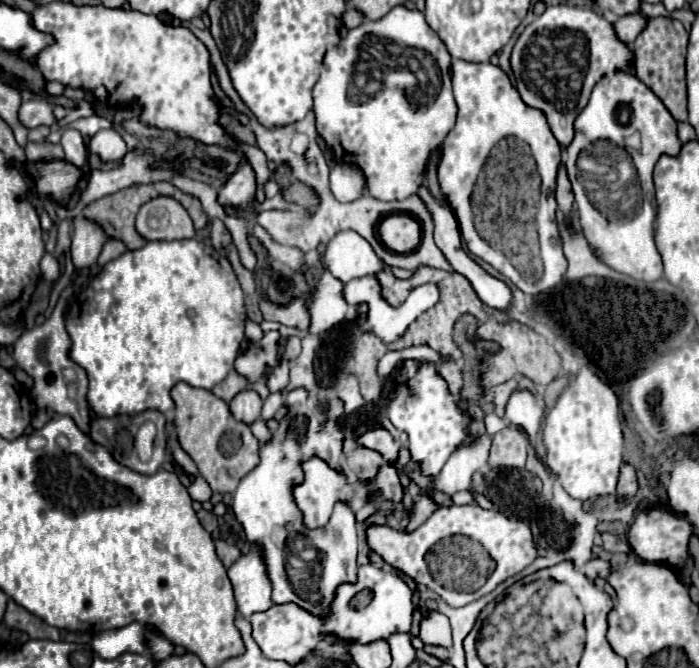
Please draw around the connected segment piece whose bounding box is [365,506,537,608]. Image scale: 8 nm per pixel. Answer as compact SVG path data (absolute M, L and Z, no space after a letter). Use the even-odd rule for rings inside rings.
M449 506L449 508L439 508L435 510L415 532L405 532L405 530L397 530L391 528L387 524L377 526L371 524L367 526L367 544L371 550L375 550L389 566L397 568L399 572L407 574L409 578L413 578L417 584L425 584L429 590L433 590L435 594L439 594L449 606L457 608L457 606L465 606L469 604L473 598L479 600L481 596L493 592L501 582L505 582L507 578L519 574L523 568L527 568L535 558L537 558L537 548L532 538L532 532L528 520L515 518L514 516L506 516L499 510L485 510L481 506ZM445 536L469 536L471 540L477 540L487 552L489 556L495 560L495 570L491 574L491 578L487 578L487 582L481 588L465 588L465 590L447 590L443 586L439 586L439 582L435 582L429 574L429 568L425 564L425 554L429 552L429 548L433 544L437 544L441 538Z

